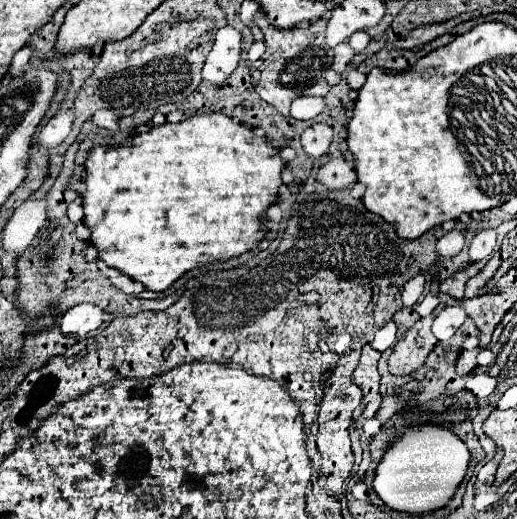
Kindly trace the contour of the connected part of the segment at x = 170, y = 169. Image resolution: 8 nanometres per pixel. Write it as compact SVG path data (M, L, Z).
M221 112L203 114L203 116L191 116L179 124L163 124L155 126L151 132L143 132L139 136L133 136L133 142L127 142L123 146L95 146L85 162L85 194L83 194L83 208L85 208L85 226L91 228L91 244L99 250L99 258L107 262L111 268L117 268L119 272L131 276L133 280L141 282L147 290L153 292L165 292L173 286L185 272L193 268L207 266L211 262L229 260L235 256L241 256L249 250L255 250L257 244L267 234L267 208L277 202L279 186L283 184L281 172L285 170L285 162L279 156L279 148L271 146L265 138L259 138L247 128L245 124L233 122L229 116Z

